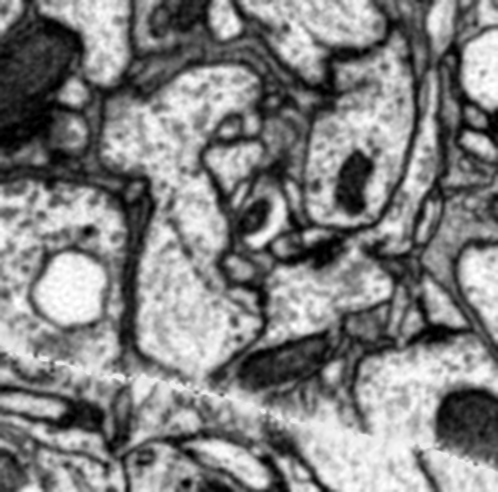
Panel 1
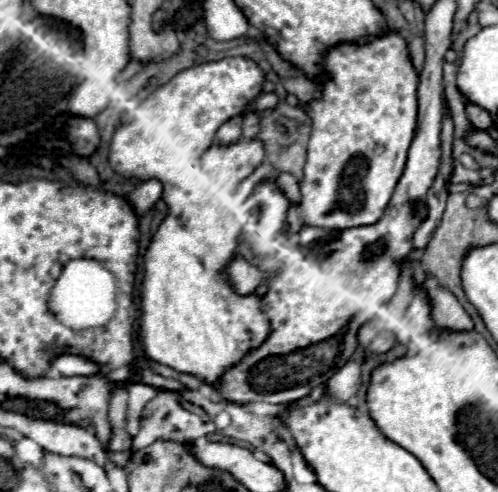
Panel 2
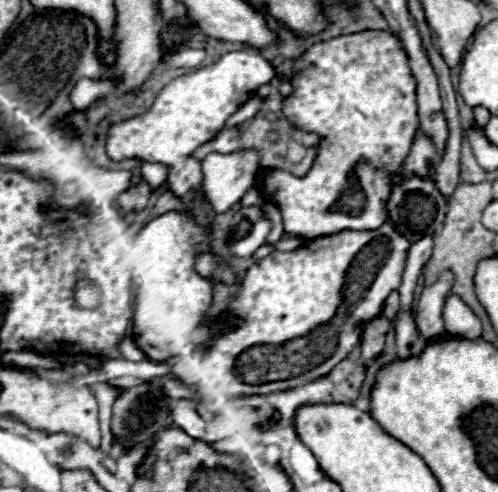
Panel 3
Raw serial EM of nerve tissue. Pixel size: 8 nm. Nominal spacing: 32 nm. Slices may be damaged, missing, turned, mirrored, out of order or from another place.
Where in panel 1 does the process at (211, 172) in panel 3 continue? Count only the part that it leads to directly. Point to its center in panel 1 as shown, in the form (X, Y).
(229, 163)

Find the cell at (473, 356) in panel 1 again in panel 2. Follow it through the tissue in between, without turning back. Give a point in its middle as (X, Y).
(480, 456)

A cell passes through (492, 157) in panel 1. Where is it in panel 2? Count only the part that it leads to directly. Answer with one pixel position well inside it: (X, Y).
(479, 139)

